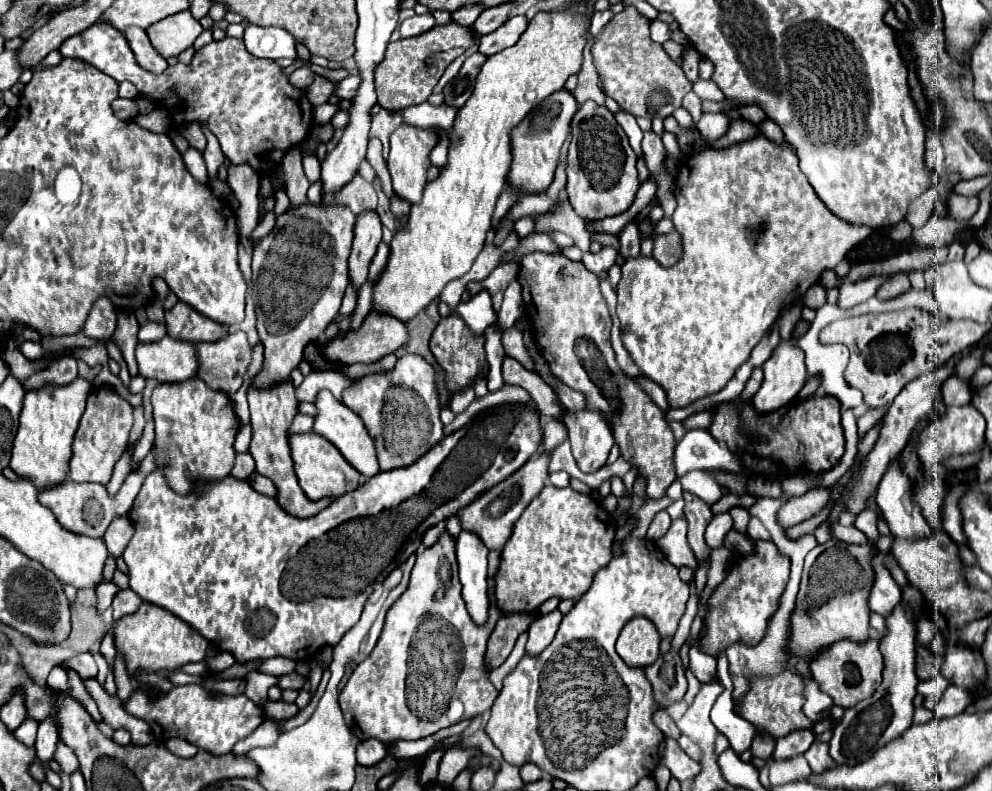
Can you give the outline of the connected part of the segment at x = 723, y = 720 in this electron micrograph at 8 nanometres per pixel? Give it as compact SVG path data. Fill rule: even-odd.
M733 686L725 688L725 692L717 698L717 702L711 710L711 722L717 726L717 730L721 734L727 736L731 748L737 754L749 750L749 746L757 734L753 724L749 724L747 720L739 718L733 712Z

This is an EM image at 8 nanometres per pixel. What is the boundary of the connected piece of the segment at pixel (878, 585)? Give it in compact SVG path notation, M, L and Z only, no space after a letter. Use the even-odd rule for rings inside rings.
M873 564L873 568L877 572L877 580L875 580L871 596L869 596L869 608L871 608L871 612L887 618L889 612L893 612L895 606L901 602L901 588L891 578L891 574L885 566Z

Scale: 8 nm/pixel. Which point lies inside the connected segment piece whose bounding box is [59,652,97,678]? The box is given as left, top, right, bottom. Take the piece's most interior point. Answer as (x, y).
(84, 664)

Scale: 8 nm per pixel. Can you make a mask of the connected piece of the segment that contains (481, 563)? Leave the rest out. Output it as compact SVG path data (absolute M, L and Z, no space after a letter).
M461 532L455 542L459 580L463 586L463 600L471 620L477 626L485 626L489 618L487 598L487 552L485 544L471 532Z

